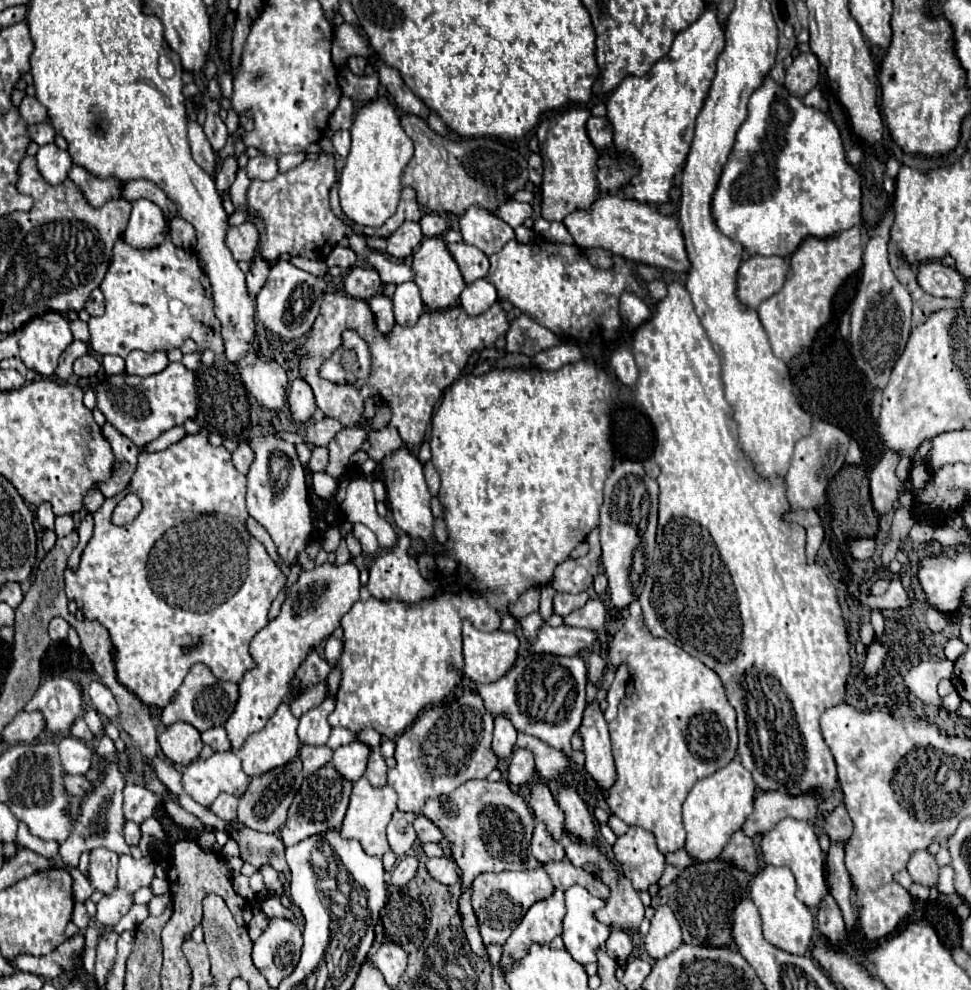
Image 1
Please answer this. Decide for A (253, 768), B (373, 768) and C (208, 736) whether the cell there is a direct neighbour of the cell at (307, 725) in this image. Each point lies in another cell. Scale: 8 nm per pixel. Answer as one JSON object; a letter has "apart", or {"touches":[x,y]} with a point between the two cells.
{"A":{"touches":[296,731]},"B":"apart","C":"apart"}

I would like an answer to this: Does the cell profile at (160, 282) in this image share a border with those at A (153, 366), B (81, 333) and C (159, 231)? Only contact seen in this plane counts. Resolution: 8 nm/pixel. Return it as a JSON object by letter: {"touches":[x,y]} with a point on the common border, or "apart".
{"A":{"touches":[145,352]},"B":{"touches":[89,332]},"C":{"touches":[142,248]}}

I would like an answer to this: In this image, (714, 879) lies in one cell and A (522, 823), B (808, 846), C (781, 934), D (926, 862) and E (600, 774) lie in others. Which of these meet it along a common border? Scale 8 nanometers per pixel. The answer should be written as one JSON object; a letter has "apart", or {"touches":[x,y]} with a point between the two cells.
{"A":"apart","B":"apart","C":{"touches":[750,886]},"D":"apart","E":"apart"}

